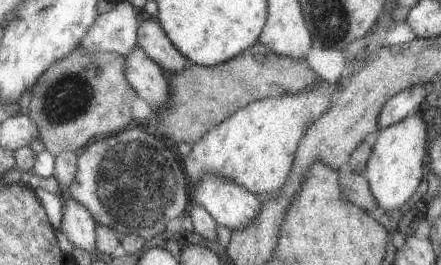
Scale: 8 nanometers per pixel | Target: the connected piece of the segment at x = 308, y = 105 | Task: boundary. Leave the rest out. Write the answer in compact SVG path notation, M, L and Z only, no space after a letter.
M320 78L317 83L302 93L273 95L238 108L217 126L208 130L198 141L191 144L191 150L184 156L182 162L188 187L197 183L202 174L209 173L227 179L229 182L248 190L251 194L277 191L286 181L303 133L314 120L319 118L320 114L327 110L329 100L332 101L341 88L341 84L336 85L336 83L338 82L328 83Z

